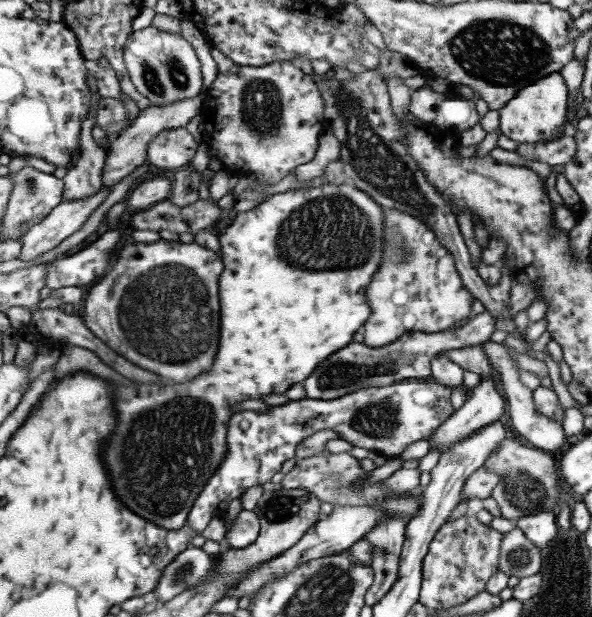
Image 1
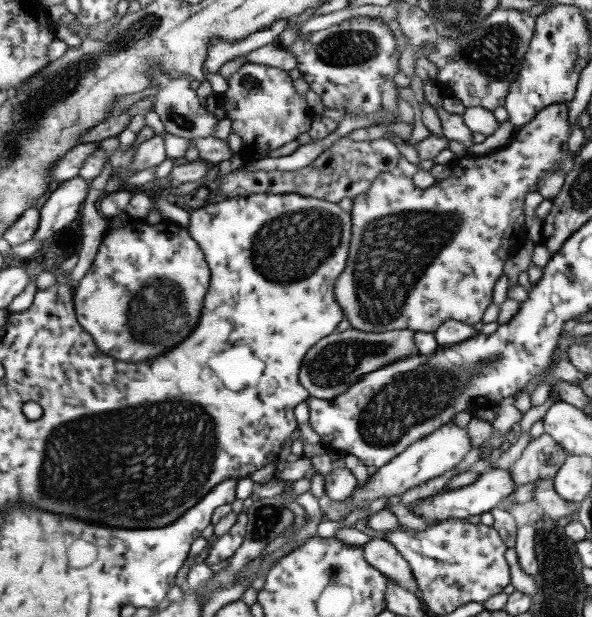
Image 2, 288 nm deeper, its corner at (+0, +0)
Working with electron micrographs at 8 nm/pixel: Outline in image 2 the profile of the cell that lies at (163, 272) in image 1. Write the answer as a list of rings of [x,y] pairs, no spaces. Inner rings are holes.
[[[131,218],[125,228],[109,230],[89,274],[79,282],[77,318],[105,354],[131,362],[147,360],[197,328],[209,282],[207,252],[189,230],[167,220],[151,226],[145,218]]]

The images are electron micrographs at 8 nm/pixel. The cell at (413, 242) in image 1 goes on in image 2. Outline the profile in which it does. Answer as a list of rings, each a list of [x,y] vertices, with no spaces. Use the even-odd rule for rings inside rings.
[[[567,104],[563,106],[549,106],[545,110],[541,110],[529,124],[523,124],[523,128],[517,128],[515,138],[505,146],[499,148],[497,152],[489,154],[489,156],[465,156],[465,158],[457,158],[451,164],[451,178],[443,180],[443,182],[435,182],[431,188],[421,190],[417,186],[413,186],[413,180],[403,176],[403,174],[381,174],[375,184],[371,184],[367,194],[361,194],[353,200],[353,214],[355,214],[355,238],[351,242],[351,268],[347,268],[347,272],[343,272],[343,280],[339,280],[339,288],[337,288],[337,298],[339,304],[343,306],[347,320],[353,328],[363,330],[363,332],[373,332],[373,334],[381,334],[381,332],[391,332],[391,330],[415,330],[415,332],[439,332],[439,328],[443,324],[447,324],[447,320],[459,320],[465,322],[469,326],[477,324],[483,320],[485,310],[491,306],[491,302],[495,302],[495,286],[497,282],[503,278],[503,266],[505,262],[515,256],[521,246],[527,242],[527,228],[525,228],[525,216],[523,216],[523,206],[525,206],[525,196],[529,192],[535,192],[537,186],[541,184],[543,174],[569,174],[573,168],[573,154],[567,150],[567,138],[569,138],[569,124],[567,124]]]

